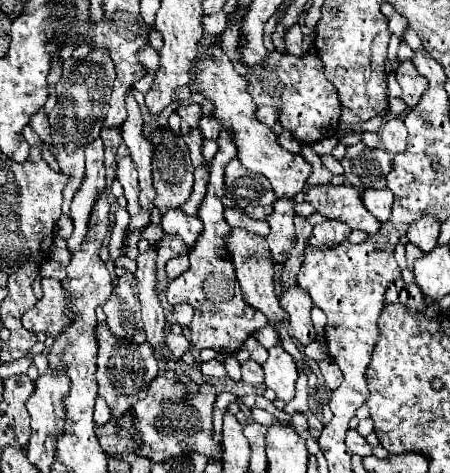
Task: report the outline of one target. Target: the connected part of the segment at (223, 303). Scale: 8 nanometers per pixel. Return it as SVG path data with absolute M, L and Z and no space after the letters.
M223 129L217 137L217 155L211 163L211 173L209 173L209 183L207 183L207 195L201 201L199 207L199 219L203 221L205 229L199 235L197 243L189 249L189 259L191 259L191 267L189 271L185 271L181 277L169 281L167 285L167 301L171 305L179 305L179 303L187 303L195 309L195 317L189 325L189 335L191 335L191 343L195 349L213 349L217 353L227 353L233 355L241 349L243 341L253 333L259 331L261 327L267 325L265 315L261 315L261 311L249 307L249 303L243 301L241 297L241 289L237 283L237 275L233 271L233 261L229 259L229 251L225 247L225 235L229 235L229 227L223 219L223 203L221 197L225 193L225 185L223 185L223 169L225 165L237 155L235 145L231 143L229 133Z

